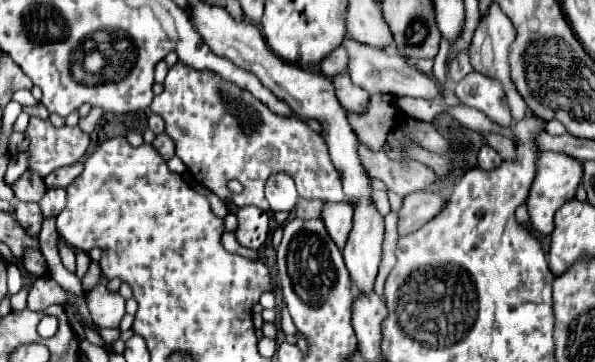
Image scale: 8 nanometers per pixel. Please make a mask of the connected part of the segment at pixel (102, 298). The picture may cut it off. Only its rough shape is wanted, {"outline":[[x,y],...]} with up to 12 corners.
{"outline":[[101,279],[87,293],[91,319],[117,329],[125,315],[125,299],[107,291]]}

